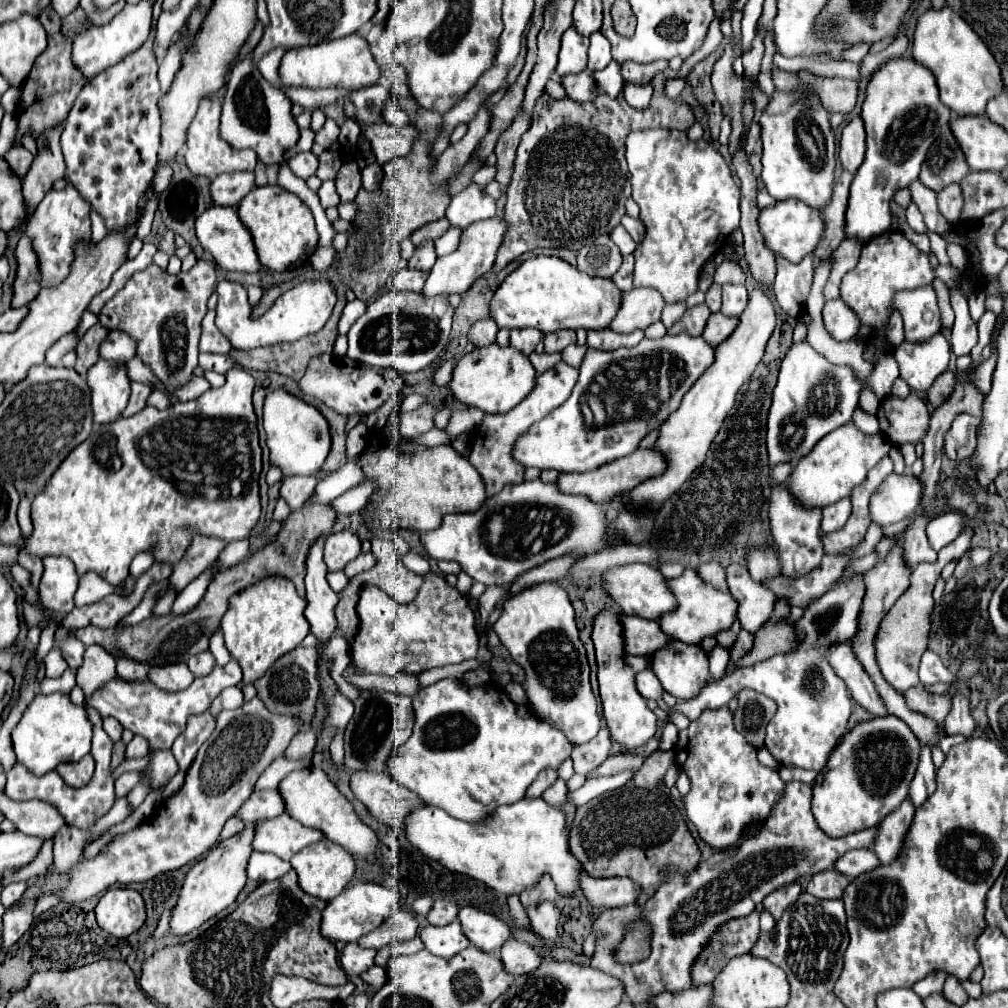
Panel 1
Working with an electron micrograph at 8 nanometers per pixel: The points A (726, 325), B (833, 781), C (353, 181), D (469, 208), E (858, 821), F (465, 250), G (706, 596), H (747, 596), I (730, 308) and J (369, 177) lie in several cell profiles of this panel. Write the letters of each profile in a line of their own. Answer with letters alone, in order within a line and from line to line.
A
B E
C
D
F
G
H
I
J

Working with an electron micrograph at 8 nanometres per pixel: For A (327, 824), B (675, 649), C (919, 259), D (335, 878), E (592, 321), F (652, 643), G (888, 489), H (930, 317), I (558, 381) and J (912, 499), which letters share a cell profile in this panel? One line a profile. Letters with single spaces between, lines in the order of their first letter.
A
B
C
D
E
F
G J
H
I

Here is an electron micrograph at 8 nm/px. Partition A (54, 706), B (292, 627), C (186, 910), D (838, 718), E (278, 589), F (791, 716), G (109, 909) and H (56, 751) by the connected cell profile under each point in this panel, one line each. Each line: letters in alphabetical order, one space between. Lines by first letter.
A H
B E
C
D F
G

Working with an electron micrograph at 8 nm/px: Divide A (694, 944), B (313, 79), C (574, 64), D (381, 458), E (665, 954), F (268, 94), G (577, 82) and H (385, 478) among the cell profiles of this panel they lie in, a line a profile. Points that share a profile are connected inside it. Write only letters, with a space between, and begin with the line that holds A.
A E
B
C
D H
F
G

